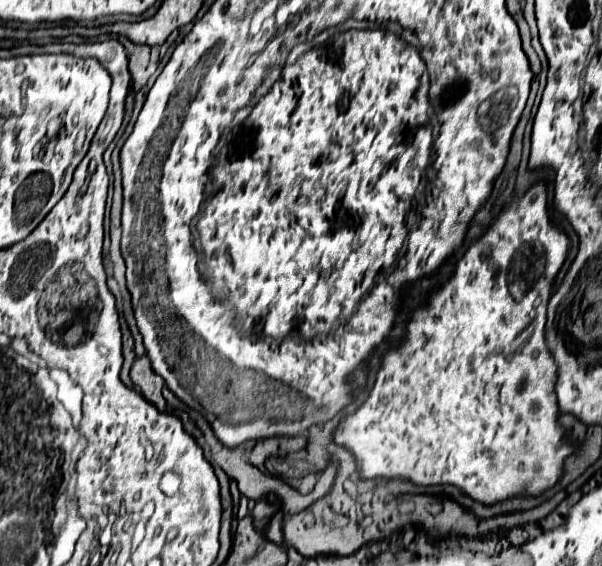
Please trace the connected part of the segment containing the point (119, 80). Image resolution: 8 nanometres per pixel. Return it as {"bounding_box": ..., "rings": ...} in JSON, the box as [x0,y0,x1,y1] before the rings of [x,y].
{"bounding_box":[51,39,131,115],"rings":[[[117,39],[101,41],[101,43],[53,43],[51,53],[69,53],[75,57],[95,57],[113,77],[111,87],[111,103],[107,115],[123,115],[125,99],[131,85],[131,73],[127,69],[127,55],[123,45]]]}

